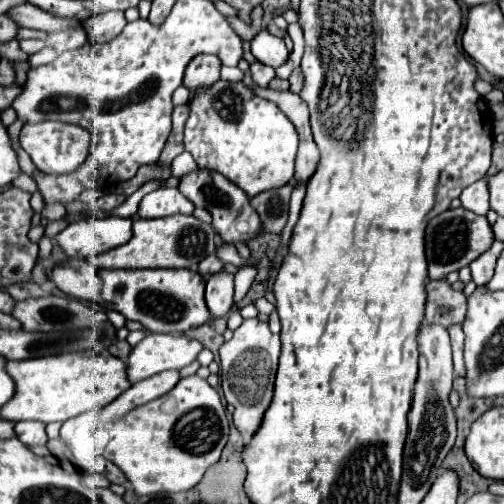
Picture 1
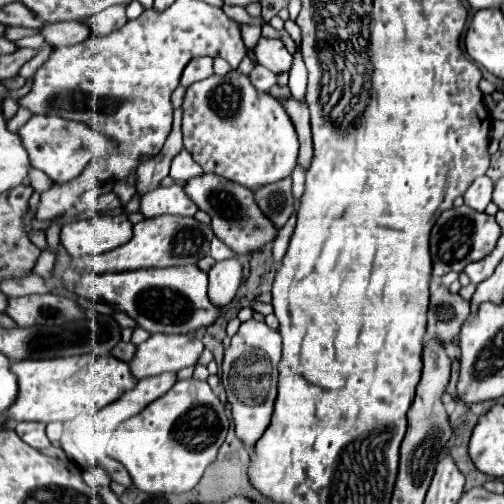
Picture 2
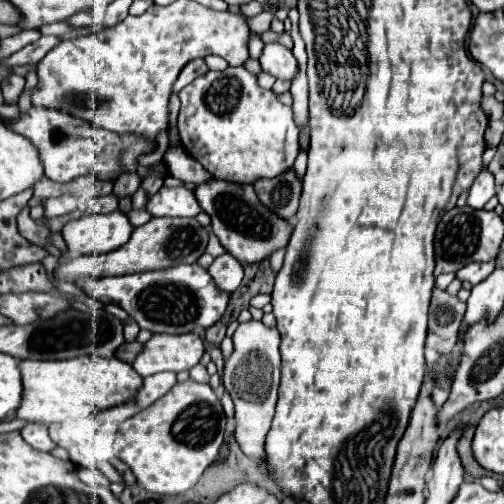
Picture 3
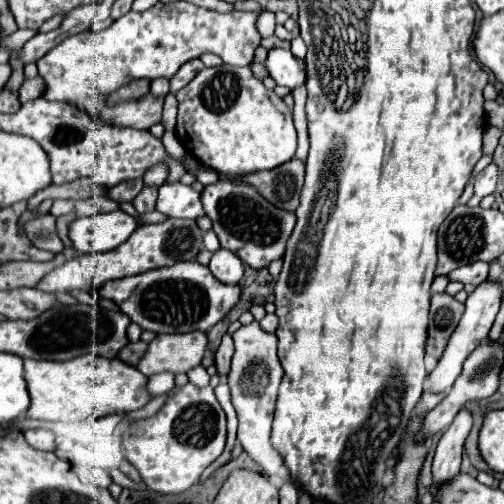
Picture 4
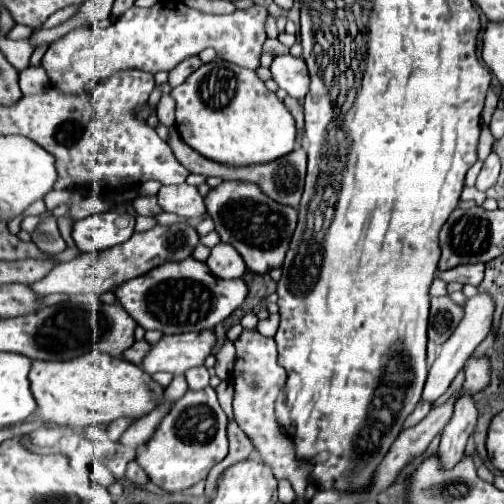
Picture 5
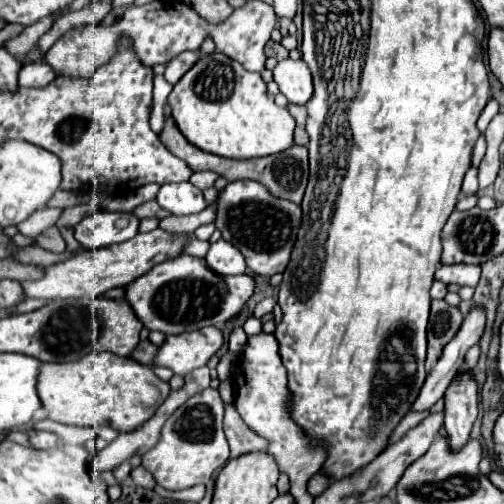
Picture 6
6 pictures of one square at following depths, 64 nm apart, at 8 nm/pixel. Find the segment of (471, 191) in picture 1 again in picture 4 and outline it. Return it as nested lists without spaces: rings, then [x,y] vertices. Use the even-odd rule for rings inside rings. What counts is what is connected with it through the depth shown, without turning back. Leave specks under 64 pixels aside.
[[[490,164],[482,172],[478,172],[474,178],[474,198],[470,198],[468,206],[478,206],[484,196],[494,194],[496,178],[498,178],[498,168],[494,164]]]

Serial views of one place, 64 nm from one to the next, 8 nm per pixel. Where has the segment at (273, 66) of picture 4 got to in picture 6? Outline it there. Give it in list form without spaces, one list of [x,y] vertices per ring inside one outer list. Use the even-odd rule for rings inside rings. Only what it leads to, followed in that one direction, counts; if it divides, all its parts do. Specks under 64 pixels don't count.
[[[280,60],[276,64],[274,72],[274,82],[278,84],[280,92],[288,98],[288,102],[294,104],[306,104],[312,96],[312,76],[304,60]]]

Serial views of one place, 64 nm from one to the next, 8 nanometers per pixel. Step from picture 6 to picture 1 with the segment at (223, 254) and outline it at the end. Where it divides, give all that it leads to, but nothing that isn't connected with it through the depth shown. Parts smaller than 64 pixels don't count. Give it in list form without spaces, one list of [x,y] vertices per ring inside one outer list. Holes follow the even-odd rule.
[[[226,270],[212,274],[204,294],[204,302],[208,306],[212,320],[224,318],[230,312],[232,296],[234,296],[234,276],[228,274]]]

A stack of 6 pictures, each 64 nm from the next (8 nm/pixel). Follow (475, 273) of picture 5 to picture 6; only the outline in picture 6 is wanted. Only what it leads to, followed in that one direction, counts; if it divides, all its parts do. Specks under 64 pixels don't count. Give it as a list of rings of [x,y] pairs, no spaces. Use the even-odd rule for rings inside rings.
[[[440,264],[436,270],[436,280],[444,282],[444,284],[460,284],[460,286],[476,286],[480,280],[480,266],[474,264],[452,264],[452,266],[444,266]]]

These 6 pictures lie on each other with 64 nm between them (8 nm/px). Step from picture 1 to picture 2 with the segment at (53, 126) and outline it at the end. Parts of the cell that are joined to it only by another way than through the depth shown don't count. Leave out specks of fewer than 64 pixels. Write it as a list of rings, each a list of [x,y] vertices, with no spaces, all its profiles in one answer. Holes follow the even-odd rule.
[[[32,116],[22,128],[20,128],[20,140],[24,148],[28,150],[28,156],[32,160],[32,166],[48,174],[50,180],[56,182],[68,182],[76,178],[90,160],[104,156],[104,152],[110,150],[112,140],[106,140],[104,136],[98,136],[92,128],[76,122],[68,122],[60,116]]]

